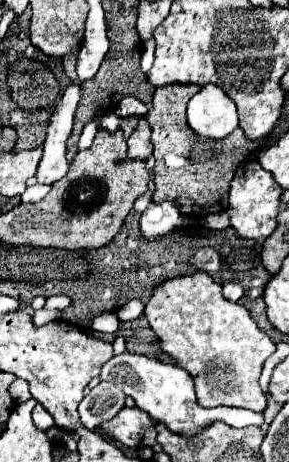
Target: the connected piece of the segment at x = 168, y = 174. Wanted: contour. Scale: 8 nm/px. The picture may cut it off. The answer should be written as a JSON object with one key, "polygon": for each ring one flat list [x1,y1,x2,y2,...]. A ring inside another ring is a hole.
{"polygon":[[168,84,160,86,154,92,152,110,146,114,146,120,152,128,152,144,154,144,154,202,176,200,182,206,186,216,204,218,214,212,224,212,228,206,228,188,234,178,236,166,256,150,264,140,250,142,244,132,236,128,224,140,210,140,198,136,190,130,186,122,186,104,200,90,196,84]]}

